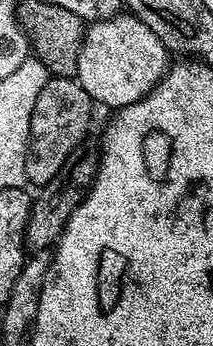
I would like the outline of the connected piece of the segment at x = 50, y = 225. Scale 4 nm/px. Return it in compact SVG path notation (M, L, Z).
M81 144L72 153L70 160L66 160L66 164L62 164L62 172L58 172L58 176L54 176L54 180L50 180L50 184L41 186L35 191L30 208L30 220L26 224L24 233L24 241L29 251L52 250L59 242L74 208L78 208L80 201L87 196L88 189L91 188L92 182L96 178L96 170L100 166L99 149L95 145L88 145Z

